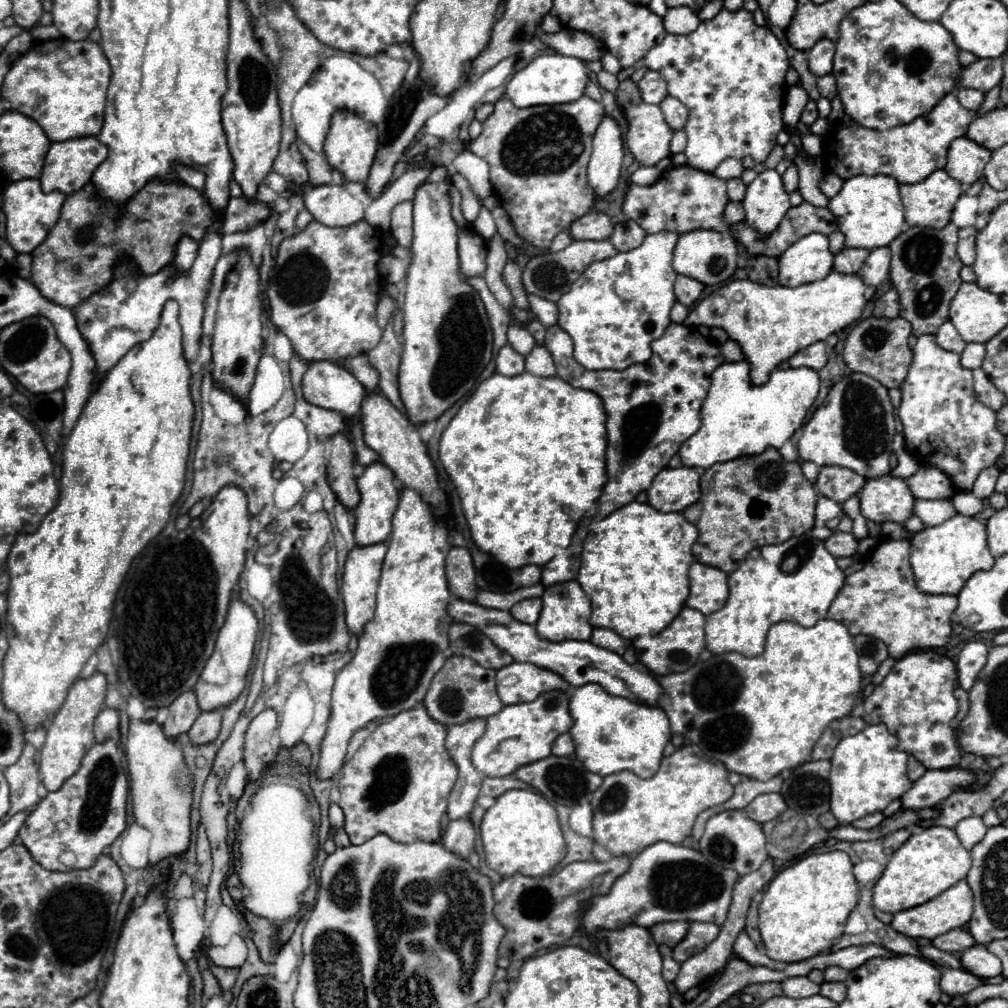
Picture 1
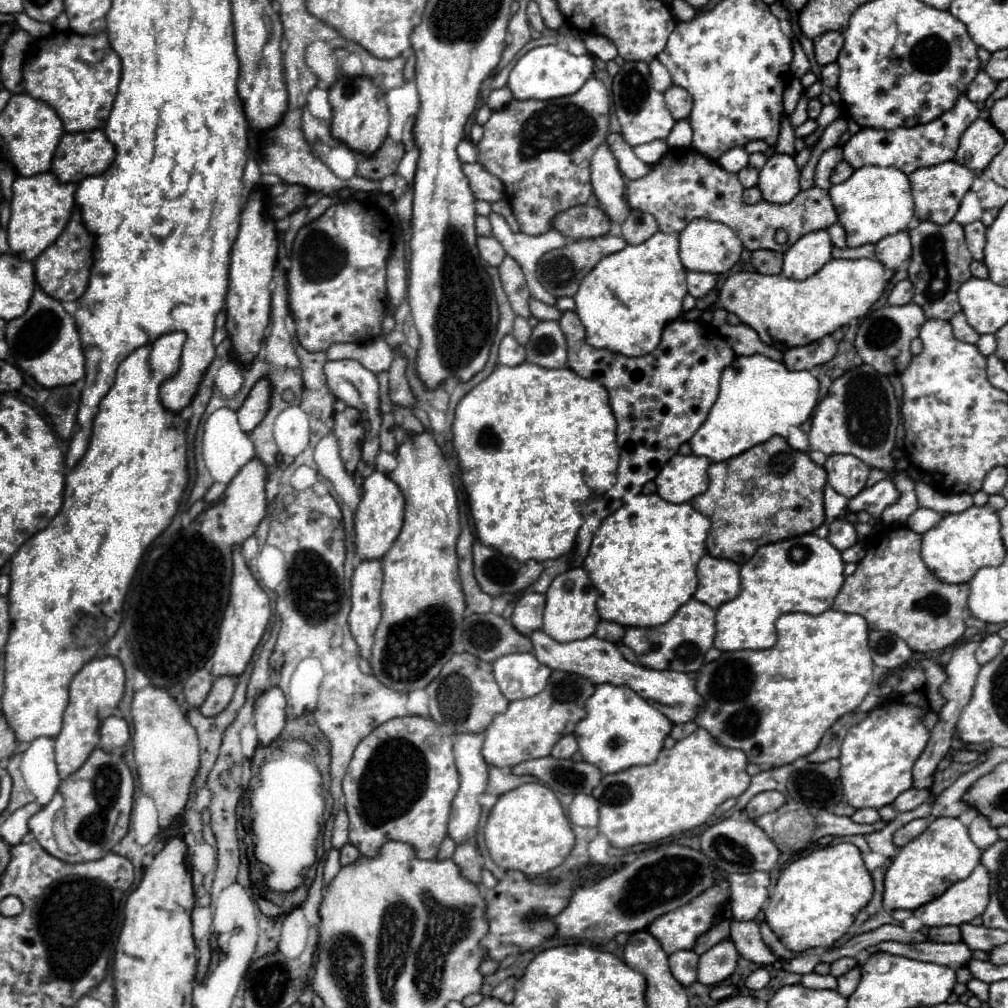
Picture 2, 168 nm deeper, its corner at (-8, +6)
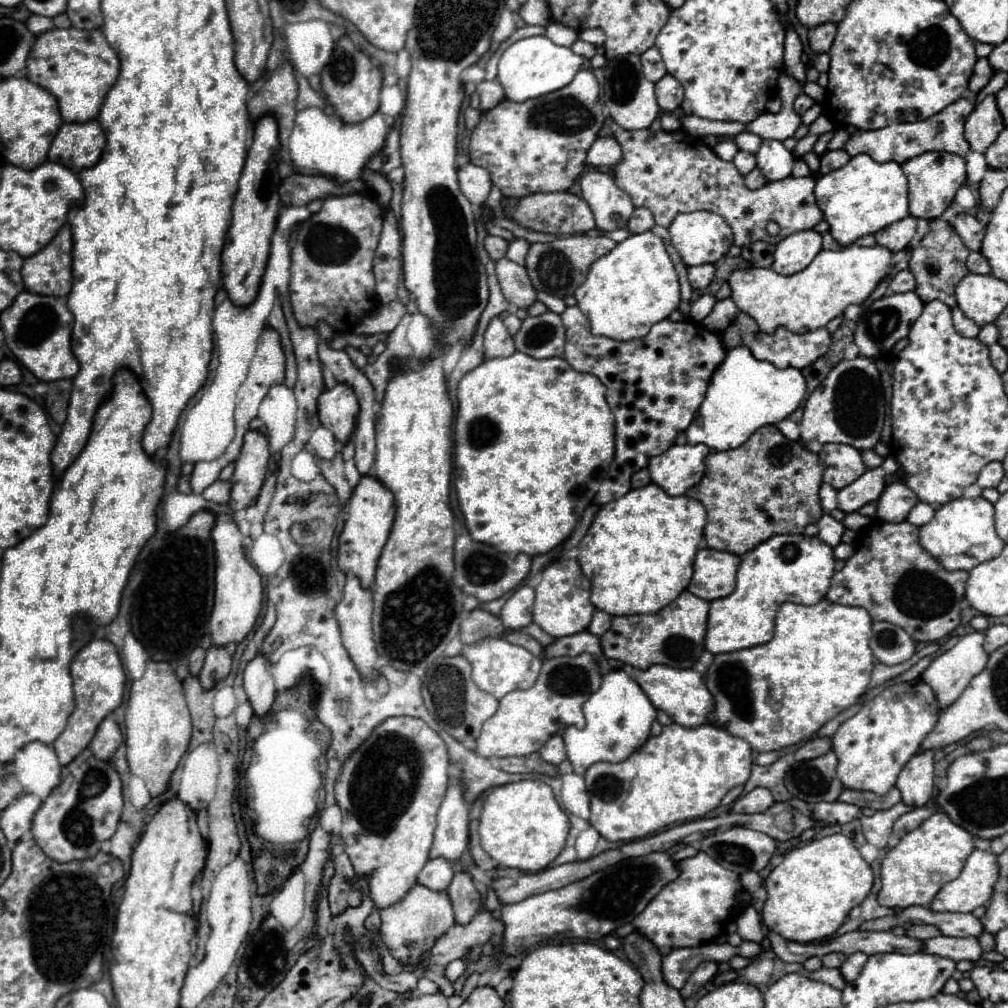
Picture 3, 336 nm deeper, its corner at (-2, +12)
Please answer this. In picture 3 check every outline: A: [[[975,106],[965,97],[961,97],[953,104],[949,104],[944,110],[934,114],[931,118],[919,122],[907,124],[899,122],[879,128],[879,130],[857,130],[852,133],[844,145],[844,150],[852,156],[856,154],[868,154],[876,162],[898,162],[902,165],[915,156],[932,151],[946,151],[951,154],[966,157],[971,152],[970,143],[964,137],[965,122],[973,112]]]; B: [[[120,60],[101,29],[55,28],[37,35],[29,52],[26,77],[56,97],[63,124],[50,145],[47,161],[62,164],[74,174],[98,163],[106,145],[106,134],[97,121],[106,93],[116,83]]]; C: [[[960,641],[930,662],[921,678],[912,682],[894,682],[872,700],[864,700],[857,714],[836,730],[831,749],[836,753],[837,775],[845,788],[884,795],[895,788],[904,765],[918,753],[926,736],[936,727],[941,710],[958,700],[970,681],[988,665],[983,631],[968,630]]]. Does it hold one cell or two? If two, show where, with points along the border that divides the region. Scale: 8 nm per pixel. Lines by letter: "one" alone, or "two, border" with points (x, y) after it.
A: one
B: two, border (96, 119), (79, 122), (63, 123)
C: two, border (920, 679), (923, 679), (932, 689), (941, 709)

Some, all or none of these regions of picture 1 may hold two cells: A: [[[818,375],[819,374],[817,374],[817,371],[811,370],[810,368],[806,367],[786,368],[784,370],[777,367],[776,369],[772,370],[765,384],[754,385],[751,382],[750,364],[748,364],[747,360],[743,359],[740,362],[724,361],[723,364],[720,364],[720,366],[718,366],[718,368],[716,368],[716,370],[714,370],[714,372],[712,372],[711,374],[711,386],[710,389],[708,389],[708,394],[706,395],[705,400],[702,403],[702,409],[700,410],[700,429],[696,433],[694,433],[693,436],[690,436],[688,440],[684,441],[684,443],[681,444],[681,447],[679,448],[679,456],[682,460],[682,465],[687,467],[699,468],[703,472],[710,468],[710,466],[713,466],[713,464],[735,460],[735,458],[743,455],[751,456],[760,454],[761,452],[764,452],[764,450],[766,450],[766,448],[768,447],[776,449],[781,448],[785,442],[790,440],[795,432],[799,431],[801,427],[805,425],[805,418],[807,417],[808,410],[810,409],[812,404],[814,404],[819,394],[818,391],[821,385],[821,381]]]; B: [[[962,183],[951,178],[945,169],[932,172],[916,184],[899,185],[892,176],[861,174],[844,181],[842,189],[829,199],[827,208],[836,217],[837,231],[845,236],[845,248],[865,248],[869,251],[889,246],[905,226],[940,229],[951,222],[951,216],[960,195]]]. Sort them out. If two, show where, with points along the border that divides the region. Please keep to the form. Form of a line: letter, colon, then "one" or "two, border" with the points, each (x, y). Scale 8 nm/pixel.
A: one
B: two, border (899, 185), (898, 191), (904, 209), (904, 222), (906, 225)

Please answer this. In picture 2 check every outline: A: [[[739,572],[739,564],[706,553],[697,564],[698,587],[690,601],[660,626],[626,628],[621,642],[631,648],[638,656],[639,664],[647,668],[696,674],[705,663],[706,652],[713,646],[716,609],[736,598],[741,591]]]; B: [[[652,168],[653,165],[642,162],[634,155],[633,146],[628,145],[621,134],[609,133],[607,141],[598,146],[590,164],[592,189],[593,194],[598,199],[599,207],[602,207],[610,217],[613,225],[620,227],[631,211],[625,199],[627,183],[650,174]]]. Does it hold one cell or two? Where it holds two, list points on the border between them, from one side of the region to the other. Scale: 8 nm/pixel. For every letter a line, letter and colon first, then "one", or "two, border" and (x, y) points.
A: two, border (693, 597), (704, 602), (715, 609)
B: two, border (607, 141), (609, 149), (617, 160), (619, 172), (627, 182)

